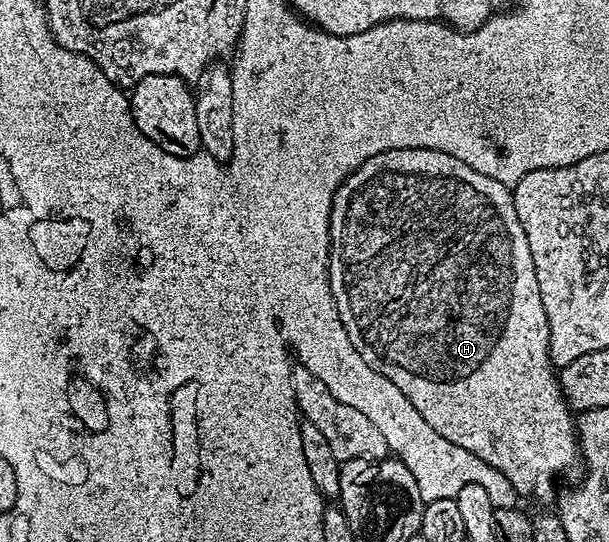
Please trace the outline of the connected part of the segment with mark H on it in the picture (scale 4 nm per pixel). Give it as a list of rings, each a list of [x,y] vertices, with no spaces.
[[[425,147],[383,151],[382,153],[378,153],[378,157],[372,157],[365,161],[361,167],[355,168],[352,174],[345,175],[343,183],[337,186],[336,196],[330,201],[328,233],[330,236],[330,246],[328,249],[328,289],[336,302],[336,313],[344,326],[344,334],[350,337],[352,349],[360,354],[360,359],[366,361],[366,365],[370,369],[374,369],[376,374],[386,377],[394,385],[398,385],[398,389],[402,393],[406,393],[408,406],[418,409],[418,413],[426,419],[427,424],[435,432],[440,433],[442,437],[446,437],[448,441],[454,441],[455,445],[460,445],[463,449],[468,450],[468,452],[474,453],[474,457],[482,457],[482,461],[486,461],[486,465],[494,465],[494,469],[506,473],[506,481],[510,481],[514,485],[517,496],[524,497],[524,495],[533,495],[538,502],[544,503],[540,505],[548,505],[548,502],[552,499],[552,494],[554,494],[553,499],[557,494],[556,475],[570,470],[575,463],[577,466],[578,460],[581,458],[580,444],[576,434],[574,412],[568,406],[568,402],[564,400],[557,368],[552,366],[552,358],[550,357],[550,325],[546,321],[546,309],[542,309],[542,297],[538,293],[538,277],[534,273],[534,257],[530,257],[530,241],[526,241],[526,233],[518,221],[518,213],[514,209],[514,201],[512,200],[510,188],[502,185],[498,181],[494,181],[492,175],[483,175],[474,169],[470,169],[470,165],[466,165],[466,161],[458,161],[458,157],[450,157],[448,151],[426,149]]]

